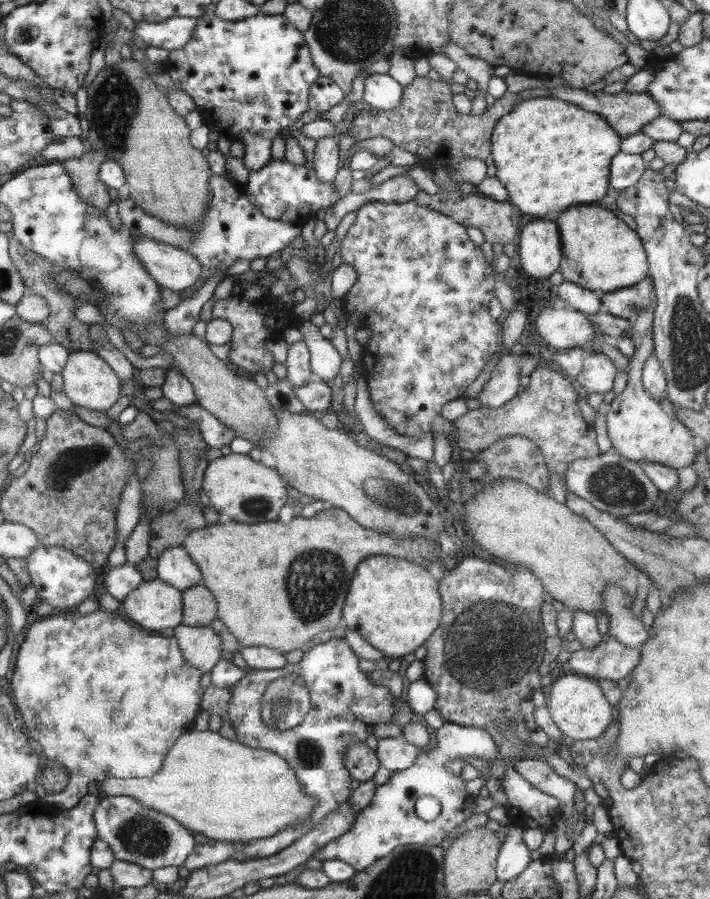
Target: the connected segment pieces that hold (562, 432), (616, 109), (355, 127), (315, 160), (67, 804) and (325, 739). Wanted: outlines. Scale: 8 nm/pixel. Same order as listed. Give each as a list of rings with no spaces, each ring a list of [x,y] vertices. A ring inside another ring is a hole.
[[[537,365],[529,377],[529,383],[524,386],[523,392],[516,394],[511,400],[505,402],[499,408],[492,409],[482,406],[478,409],[468,410],[465,415],[452,421],[452,425],[456,428],[456,431],[451,435],[450,439],[457,451],[468,450],[472,453],[481,453],[489,445],[493,445],[493,443],[497,443],[497,441],[501,441],[505,437],[521,436],[527,438],[540,449],[544,463],[546,464],[546,469],[551,473],[556,472],[560,474],[564,482],[563,474],[570,462],[600,454],[596,444],[596,435],[591,429],[591,426],[583,421],[581,413],[575,404],[577,393],[571,387],[570,380],[560,371],[555,367],[541,368],[541,366]]]
[[[560,87],[549,89],[549,91],[551,92],[549,98],[557,98],[565,102],[575,104],[575,106],[580,107],[581,110],[600,114],[611,124],[612,129],[620,135],[621,139],[632,135],[634,132],[640,131],[641,127],[644,127],[655,117],[659,116],[659,107],[655,105],[655,102],[651,99],[651,96],[646,93],[646,91],[641,94],[633,94],[632,92],[622,90],[615,95],[606,95],[601,91],[591,93],[583,90],[582,88],[573,89],[571,87]]]
[[[427,75],[415,77],[403,87],[402,92],[401,104],[393,110],[377,110],[359,104],[349,122],[348,134],[358,141],[383,136],[395,146],[414,154],[420,160],[420,166],[442,168],[455,186],[462,184],[459,179],[455,179],[458,162],[462,158],[484,161],[491,154],[491,136],[496,122],[518,104],[516,93],[505,91],[492,105],[486,105],[482,114],[462,115],[453,106],[454,94],[449,85],[441,80],[433,81]]]
[[[323,136],[316,140],[316,148],[312,158],[313,170],[322,183],[331,183],[341,166],[341,153],[337,148],[335,136]]]
[[[102,608],[97,609],[89,616],[81,615],[77,610],[53,612],[48,616],[39,617],[26,632],[25,640],[20,644],[18,657],[16,658],[15,670],[12,674],[10,682],[10,691],[14,694],[14,701],[17,702],[18,709],[21,710],[22,720],[25,720],[27,728],[33,730],[29,736],[35,738],[37,742],[41,742],[41,746],[45,748],[45,756],[47,760],[55,760],[60,762],[68,769],[71,780],[67,789],[59,794],[47,794],[49,805],[56,807],[73,809],[79,805],[79,802],[88,796],[89,784],[101,780],[107,780],[111,776],[117,776],[121,779],[129,778],[145,778],[145,776],[153,776],[163,764],[167,750],[172,748],[176,740],[185,733],[193,730],[193,718],[199,712],[199,702],[202,701],[201,686],[199,686],[199,676],[202,675],[197,667],[193,667],[182,654],[181,650],[177,650],[178,642],[176,638],[163,636],[149,636],[145,634],[143,629],[133,628],[129,626],[127,620],[123,620],[117,612],[107,612]]]
[[[331,637],[323,643],[304,651],[297,663],[285,664],[273,670],[251,669],[230,687],[231,698],[227,710],[229,735],[238,743],[257,750],[273,751],[280,755],[295,772],[304,792],[317,799],[316,809],[299,826],[289,826],[271,838],[251,841],[243,846],[246,860],[259,860],[292,846],[297,838],[313,829],[321,819],[340,809],[351,796],[352,776],[344,767],[346,746],[352,742],[365,742],[375,724],[391,721],[394,716],[393,701],[396,696],[387,687],[374,684],[359,667],[359,656],[347,642]],[[297,673],[302,676],[310,694],[310,709],[304,719],[293,728],[280,731],[268,728],[259,715],[261,699],[268,682],[281,675]]]

